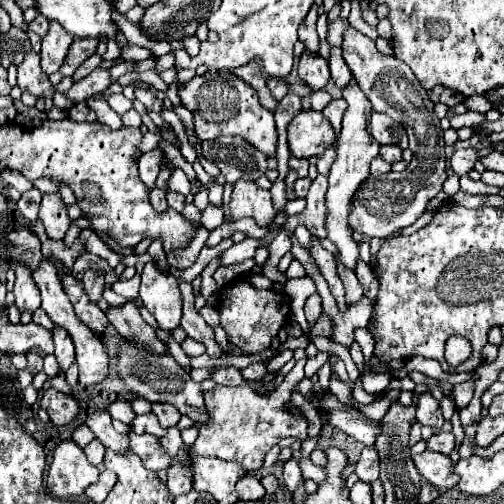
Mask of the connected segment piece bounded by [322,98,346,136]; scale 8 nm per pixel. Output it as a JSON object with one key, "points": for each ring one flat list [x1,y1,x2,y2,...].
{"points":[[340,98,340,100,332,100,332,102,322,110,322,114,330,120,330,124,332,124,336,136,340,134,340,124,342,124,344,110,346,110,346,102,344,102,344,98]]}

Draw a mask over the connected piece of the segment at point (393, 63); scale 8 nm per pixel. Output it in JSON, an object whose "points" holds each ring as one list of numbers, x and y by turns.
{"points":[[348,28,344,34,344,60,358,80,362,92,372,102,374,112,384,112,390,118,398,118,398,122,406,128,410,146,424,146,414,150,414,158,402,174,382,174,370,176,362,182,358,194,354,196,350,226,370,238,390,238,398,230,414,224,426,210,428,202,442,190,446,174,446,154,444,154,444,130,440,128,440,120,434,114,434,102,426,96,426,90,416,82,410,66,396,60,394,56,384,56,376,50,374,40,364,36,362,32]]}

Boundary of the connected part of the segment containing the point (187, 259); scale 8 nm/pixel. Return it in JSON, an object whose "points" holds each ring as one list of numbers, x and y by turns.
{"points":[[200,228,200,230,198,230,198,234,194,236,194,240,188,244,188,248,184,248,184,250,172,250,172,252,166,252,168,262,170,262,174,268,188,268,188,266,192,266,192,264,196,262,198,254,200,254,202,246,206,244,208,236,210,236,210,230]]}

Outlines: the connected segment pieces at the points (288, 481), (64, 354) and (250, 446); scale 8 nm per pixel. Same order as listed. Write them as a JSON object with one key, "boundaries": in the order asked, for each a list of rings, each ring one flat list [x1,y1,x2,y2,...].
{"boundaries":[[[290,458,288,462,286,462,286,466,284,466,284,484,286,484,286,488,290,490,290,492,294,492,300,484,302,484,302,470,300,470,300,466,298,466,298,462,294,460,294,458]],[[54,328,52,332,54,332,54,346,56,346,54,356,58,360,60,370,66,372,74,364,74,344,72,344,72,338,62,328]],[[284,378,284,382,268,396,262,396,262,394,250,390,250,386,228,388,228,386,220,386,220,384,214,390,204,392,208,422,194,424,200,430,200,434,192,448,200,456,216,456,216,458,232,460,232,462,238,462,244,470,256,472,262,466,266,452,272,446,276,446,282,438,294,436,294,438,306,440,306,436,308,436,306,418,302,414,296,416,288,410,292,386,294,386,294,380]]]}

